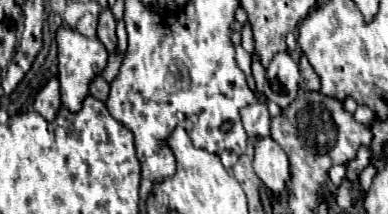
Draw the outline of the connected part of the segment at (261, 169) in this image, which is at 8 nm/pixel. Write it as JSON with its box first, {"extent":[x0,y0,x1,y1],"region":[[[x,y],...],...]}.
{"extent":[254,138,290,196],"region":[[[260,138],[254,146],[254,172],[262,184],[274,194],[282,196],[286,182],[290,178],[288,158],[284,150],[272,138]]]}

